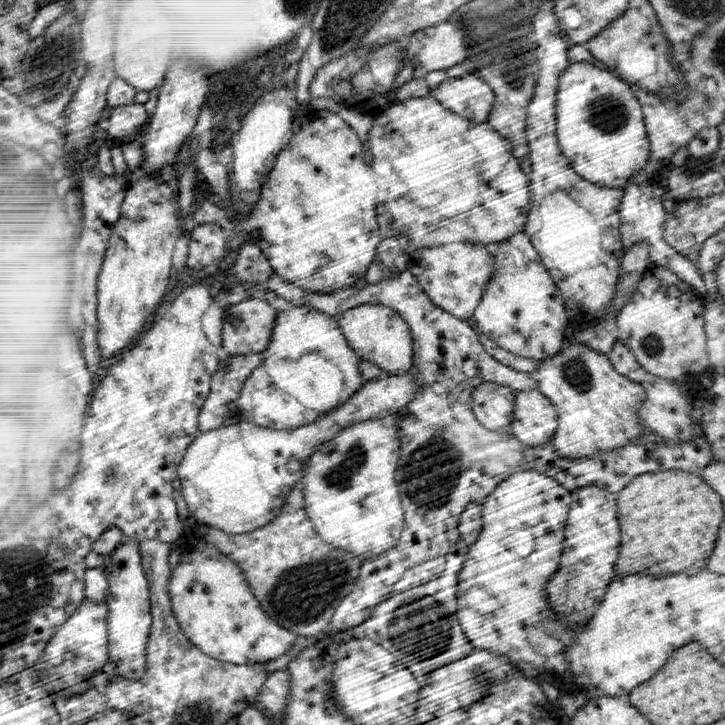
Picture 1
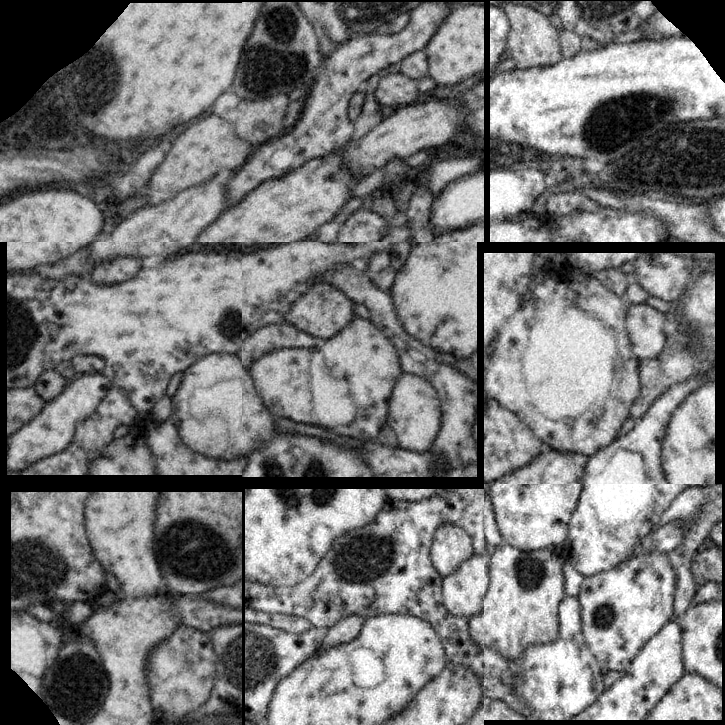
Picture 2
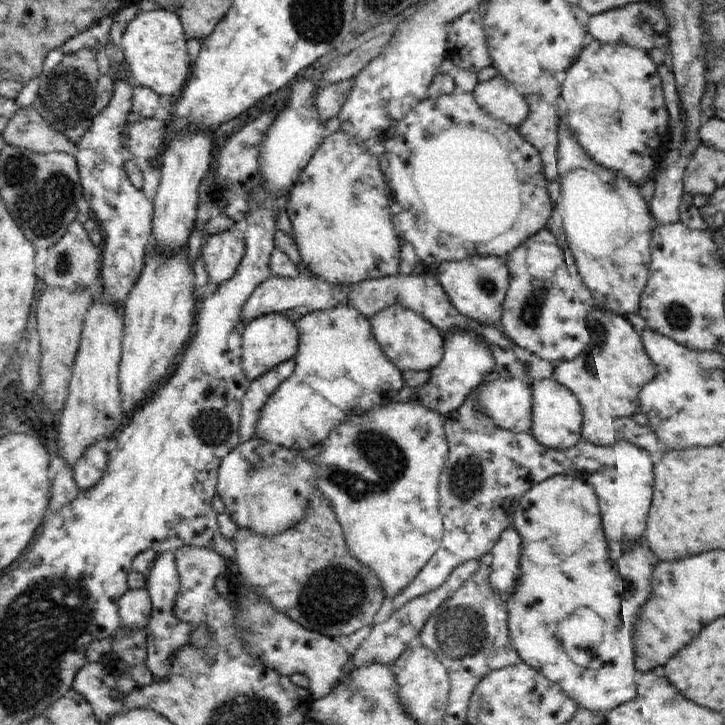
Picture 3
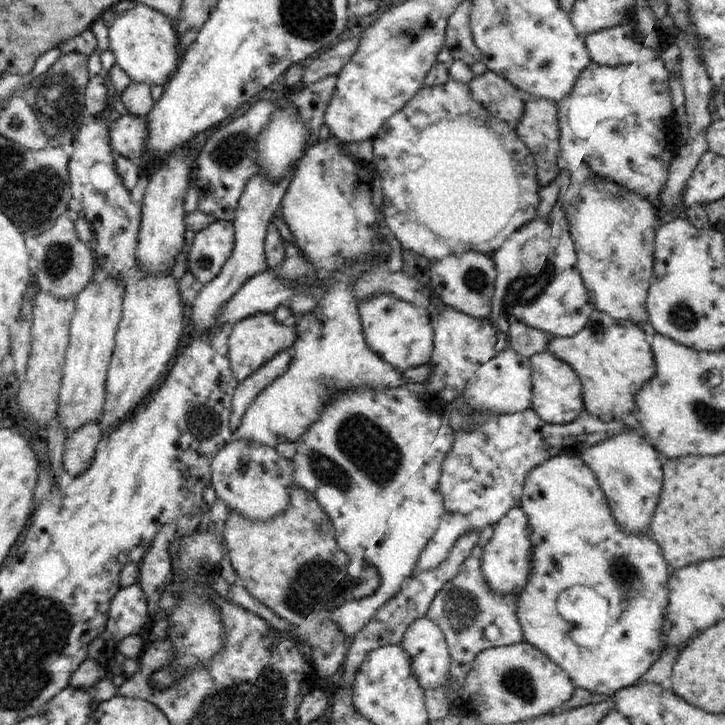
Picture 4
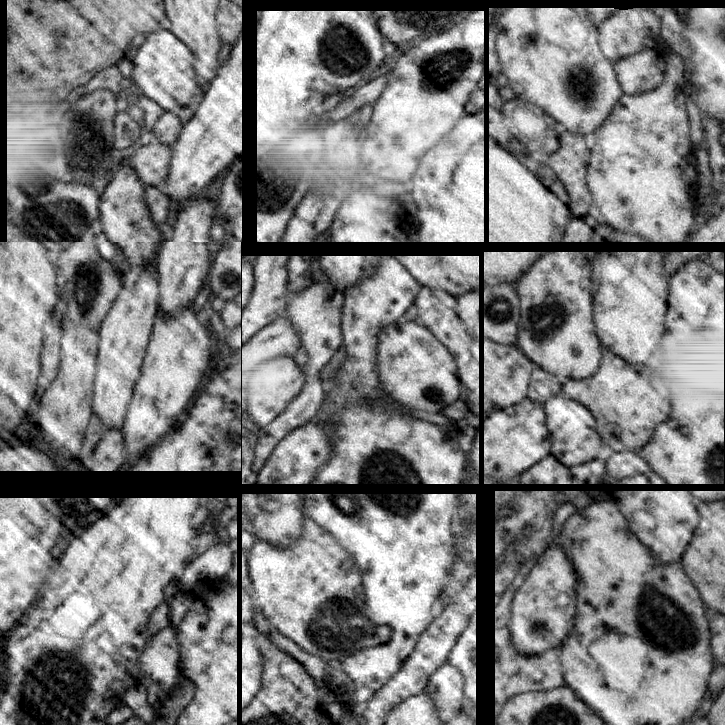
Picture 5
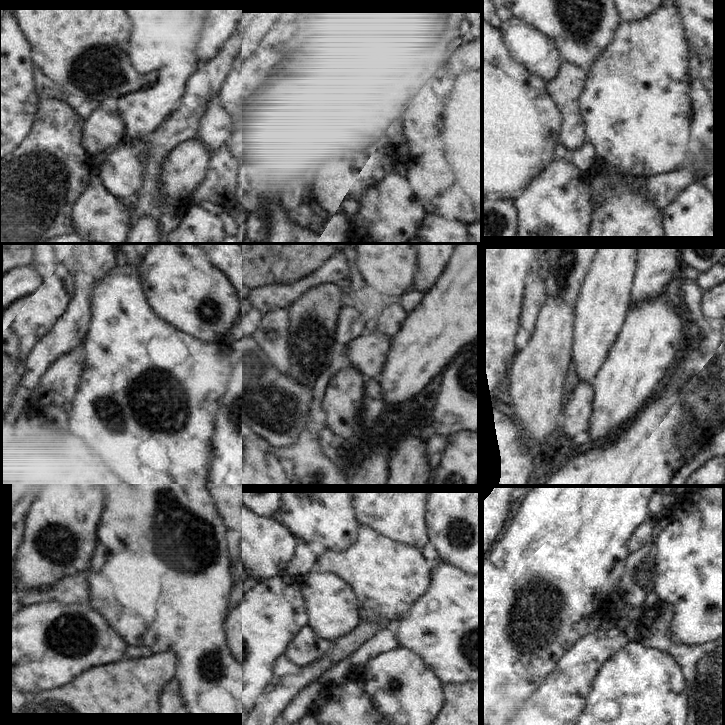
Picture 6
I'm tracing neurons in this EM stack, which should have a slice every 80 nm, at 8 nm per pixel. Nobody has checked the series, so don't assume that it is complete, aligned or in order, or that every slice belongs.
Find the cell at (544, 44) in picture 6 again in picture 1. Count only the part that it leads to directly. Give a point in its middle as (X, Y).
(470, 98)

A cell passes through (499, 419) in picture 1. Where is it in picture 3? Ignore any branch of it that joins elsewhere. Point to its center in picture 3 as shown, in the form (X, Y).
(507, 402)

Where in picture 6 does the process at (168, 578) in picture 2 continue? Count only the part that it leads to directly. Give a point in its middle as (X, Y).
(79, 36)

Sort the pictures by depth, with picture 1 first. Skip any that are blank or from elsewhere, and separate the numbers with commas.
1, 2, 3, 4, 5, 6

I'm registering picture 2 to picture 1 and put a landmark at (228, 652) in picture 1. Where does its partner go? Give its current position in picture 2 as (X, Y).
(99, 543)

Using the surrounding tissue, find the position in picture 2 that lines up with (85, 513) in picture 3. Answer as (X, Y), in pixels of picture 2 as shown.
(82, 288)

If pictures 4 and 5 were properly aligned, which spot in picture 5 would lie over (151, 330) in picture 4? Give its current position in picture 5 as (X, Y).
(180, 346)

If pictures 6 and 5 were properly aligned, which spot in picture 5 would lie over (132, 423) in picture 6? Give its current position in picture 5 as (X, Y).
(358, 501)

